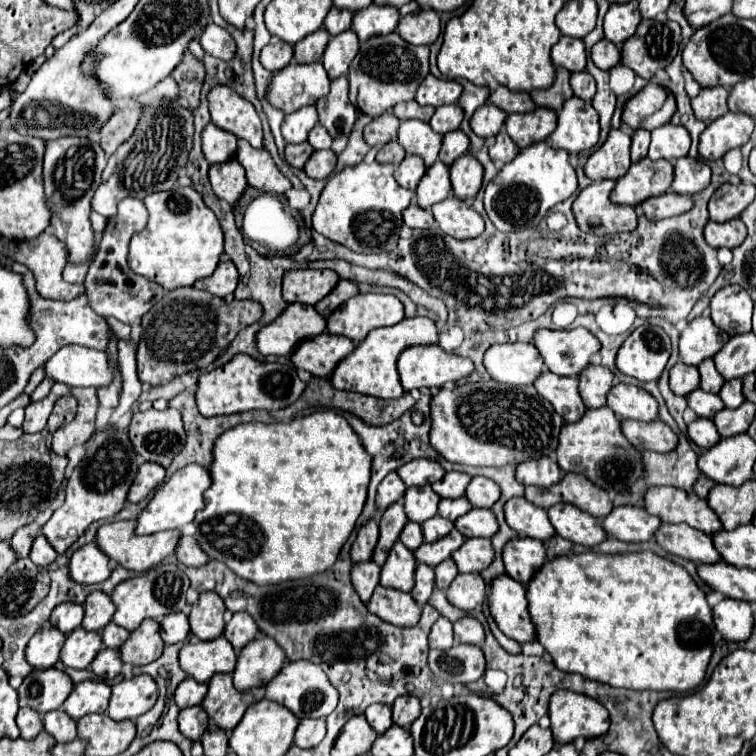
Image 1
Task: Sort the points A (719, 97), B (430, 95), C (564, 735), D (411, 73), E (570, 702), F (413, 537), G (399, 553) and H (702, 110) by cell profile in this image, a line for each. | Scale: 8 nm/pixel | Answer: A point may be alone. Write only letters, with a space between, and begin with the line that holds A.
A H
B
C E
D
F
G

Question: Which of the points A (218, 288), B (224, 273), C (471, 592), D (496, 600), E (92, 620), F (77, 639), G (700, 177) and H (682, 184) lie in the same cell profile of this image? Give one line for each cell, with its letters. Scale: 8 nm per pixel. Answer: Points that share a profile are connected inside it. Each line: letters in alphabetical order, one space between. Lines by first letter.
A B
C
D
E
F
G H

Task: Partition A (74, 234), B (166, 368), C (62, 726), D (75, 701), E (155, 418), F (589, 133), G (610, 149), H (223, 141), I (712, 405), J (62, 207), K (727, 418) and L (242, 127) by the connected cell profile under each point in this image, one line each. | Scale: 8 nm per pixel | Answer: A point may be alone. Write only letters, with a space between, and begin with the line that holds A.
A J
B
C
D
E
F
G
H
I
K
L

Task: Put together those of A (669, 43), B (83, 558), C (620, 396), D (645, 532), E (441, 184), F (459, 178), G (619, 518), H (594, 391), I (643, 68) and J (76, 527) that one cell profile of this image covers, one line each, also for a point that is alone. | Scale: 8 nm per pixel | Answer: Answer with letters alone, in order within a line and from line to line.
A I
B
C
D G
E
F
H
J

